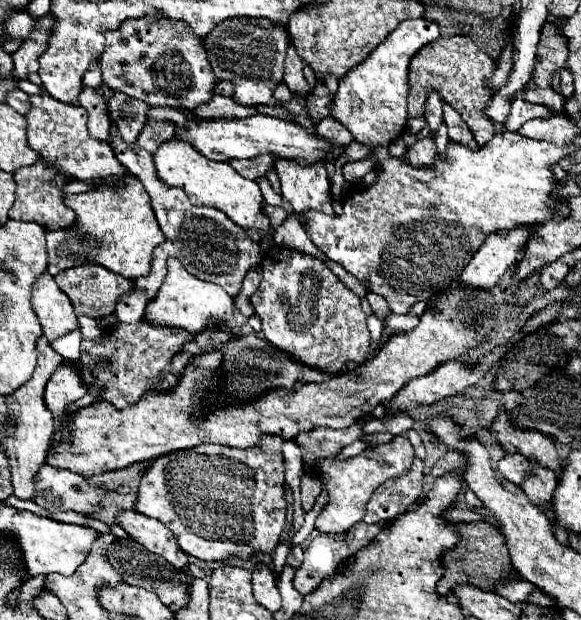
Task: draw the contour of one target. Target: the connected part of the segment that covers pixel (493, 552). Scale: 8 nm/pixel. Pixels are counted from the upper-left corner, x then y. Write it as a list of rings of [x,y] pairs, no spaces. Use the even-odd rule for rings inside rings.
[[[487,522],[455,524],[455,528],[461,534],[461,542],[459,542],[457,548],[445,552],[445,558],[443,558],[445,576],[437,584],[441,596],[449,594],[453,588],[457,588],[461,584],[471,584],[475,588],[481,588],[481,590],[487,590],[487,592],[495,592],[497,582],[505,582],[509,578],[517,578],[517,570],[513,568],[511,556],[507,552],[505,536],[501,534],[499,528],[495,528],[495,526],[487,524]],[[465,536],[467,536],[467,550],[465,550]],[[449,570],[451,570],[451,576],[449,576]]]

